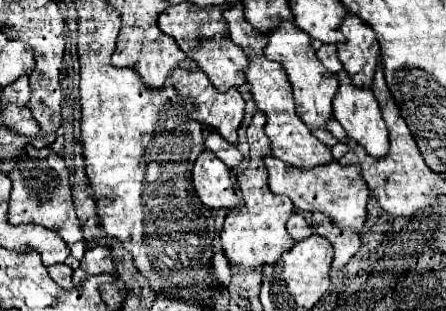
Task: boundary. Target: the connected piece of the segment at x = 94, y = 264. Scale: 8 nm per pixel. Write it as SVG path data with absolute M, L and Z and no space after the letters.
M93 247L93 249L87 249L83 259L81 259L81 265L75 269L75 275L73 275L73 283L79 285L87 275L97 275L101 271L113 271L113 261L111 261L111 251L107 247Z

